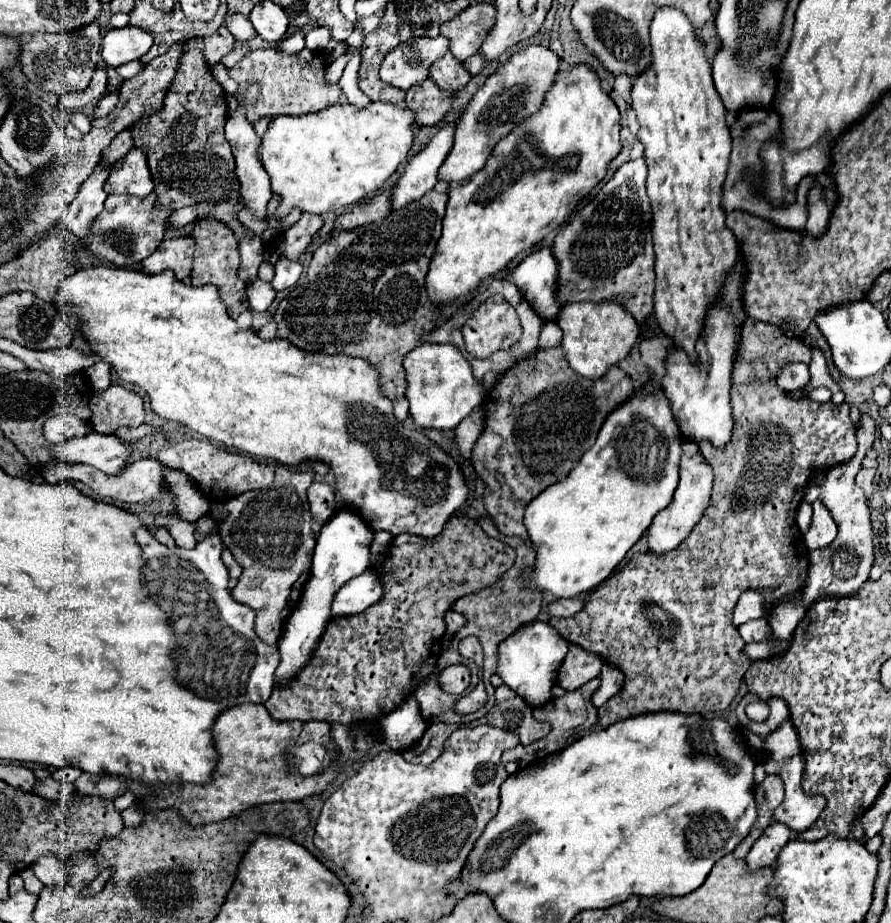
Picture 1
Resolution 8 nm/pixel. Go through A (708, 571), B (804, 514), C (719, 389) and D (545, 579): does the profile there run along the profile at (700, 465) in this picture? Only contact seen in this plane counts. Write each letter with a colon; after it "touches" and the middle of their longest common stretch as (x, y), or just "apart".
A: touches (703, 509)
B: apart
C: touches (690, 440)
D: touches (675, 487)

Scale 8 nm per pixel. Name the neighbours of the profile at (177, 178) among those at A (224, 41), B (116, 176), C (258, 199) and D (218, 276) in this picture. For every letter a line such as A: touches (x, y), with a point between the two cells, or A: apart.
A: touches (203, 55)
B: touches (147, 166)
C: touches (234, 159)
D: touches (222, 222)

